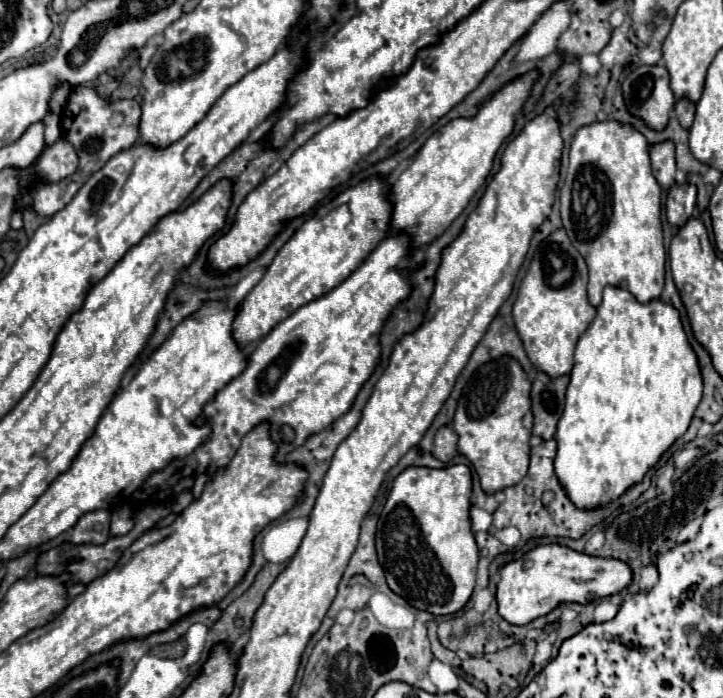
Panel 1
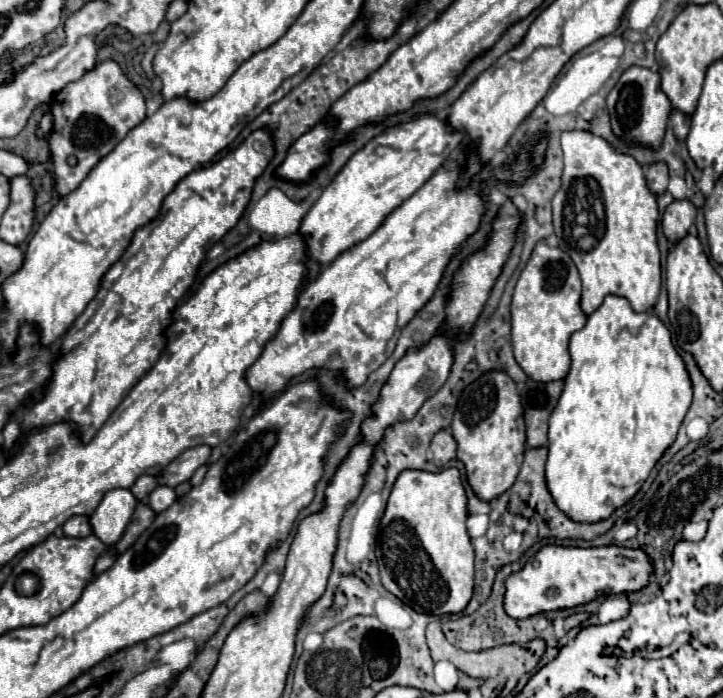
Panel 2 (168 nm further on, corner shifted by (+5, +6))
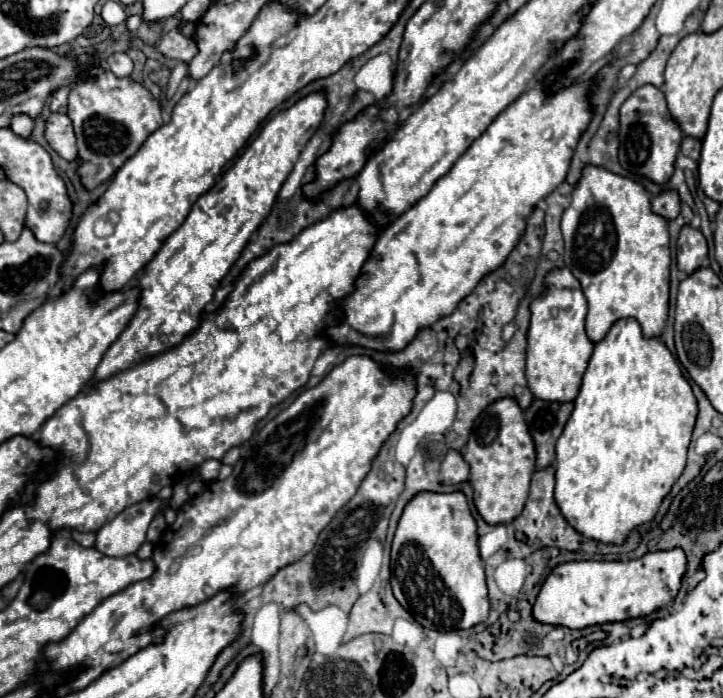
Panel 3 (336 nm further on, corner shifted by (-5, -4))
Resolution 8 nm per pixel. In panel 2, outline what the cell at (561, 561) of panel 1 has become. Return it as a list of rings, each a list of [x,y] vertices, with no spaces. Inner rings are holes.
[[[544,546],[520,572],[506,580],[504,608],[512,618],[528,618],[542,612],[554,612],[588,604],[598,596],[638,592],[650,584],[654,566],[650,556],[640,548],[596,546],[596,548],[564,548]]]

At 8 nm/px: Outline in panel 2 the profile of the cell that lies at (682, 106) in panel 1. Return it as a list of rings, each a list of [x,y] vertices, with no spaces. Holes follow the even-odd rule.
[[[674,110],[670,116],[670,126],[672,126],[676,140],[684,140],[688,136],[688,130],[690,130],[690,116]]]

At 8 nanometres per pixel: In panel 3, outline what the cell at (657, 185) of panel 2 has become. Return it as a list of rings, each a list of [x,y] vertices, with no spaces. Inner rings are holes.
[[[664,190],[658,196],[652,198],[652,208],[656,214],[664,216],[666,220],[672,220],[680,212],[680,198],[676,190]]]

